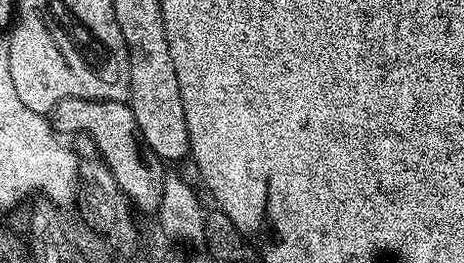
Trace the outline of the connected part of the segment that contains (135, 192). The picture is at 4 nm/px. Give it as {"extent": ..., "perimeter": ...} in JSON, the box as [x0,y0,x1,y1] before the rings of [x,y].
{"extent":[50,98,166,214],"perimeter":[[[66,98],[52,109],[50,123],[61,134],[81,132],[89,136],[96,143],[105,166],[109,168],[111,179],[123,190],[127,201],[134,208],[136,206],[150,214],[158,210],[166,175],[165,165],[144,147],[130,104],[119,100]]]}

